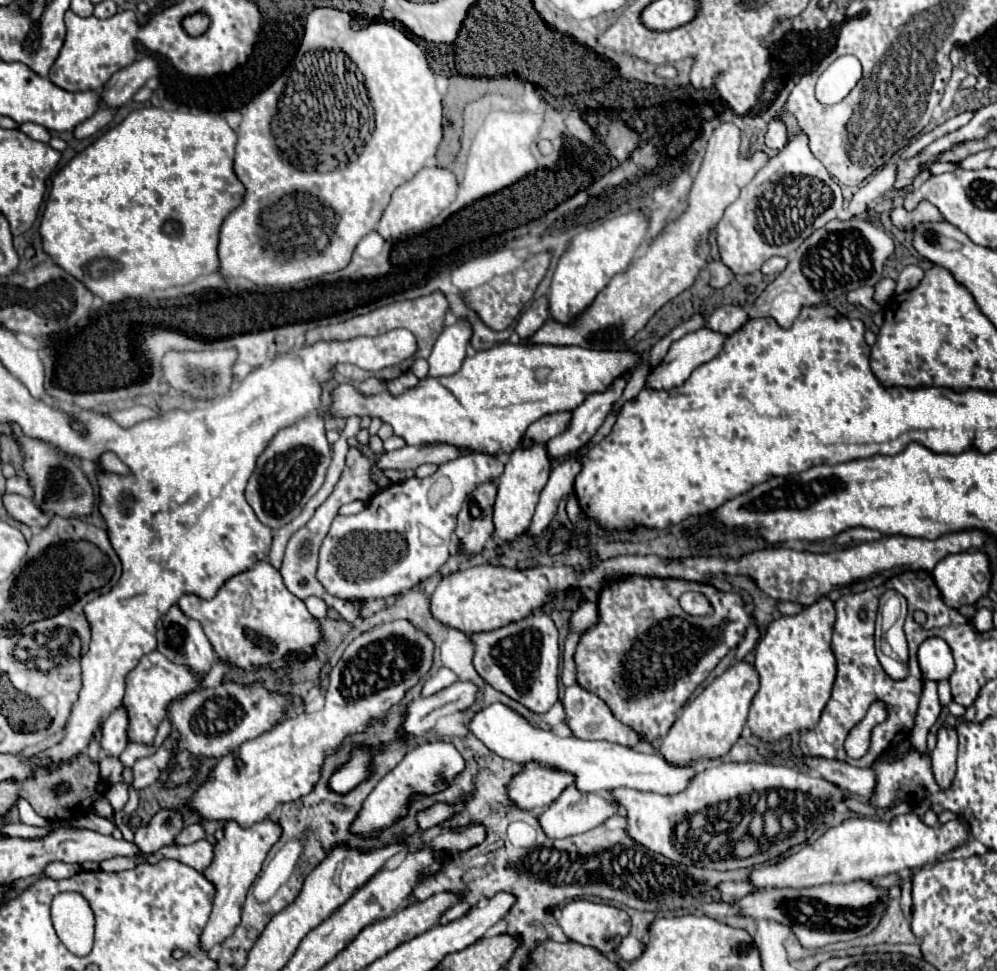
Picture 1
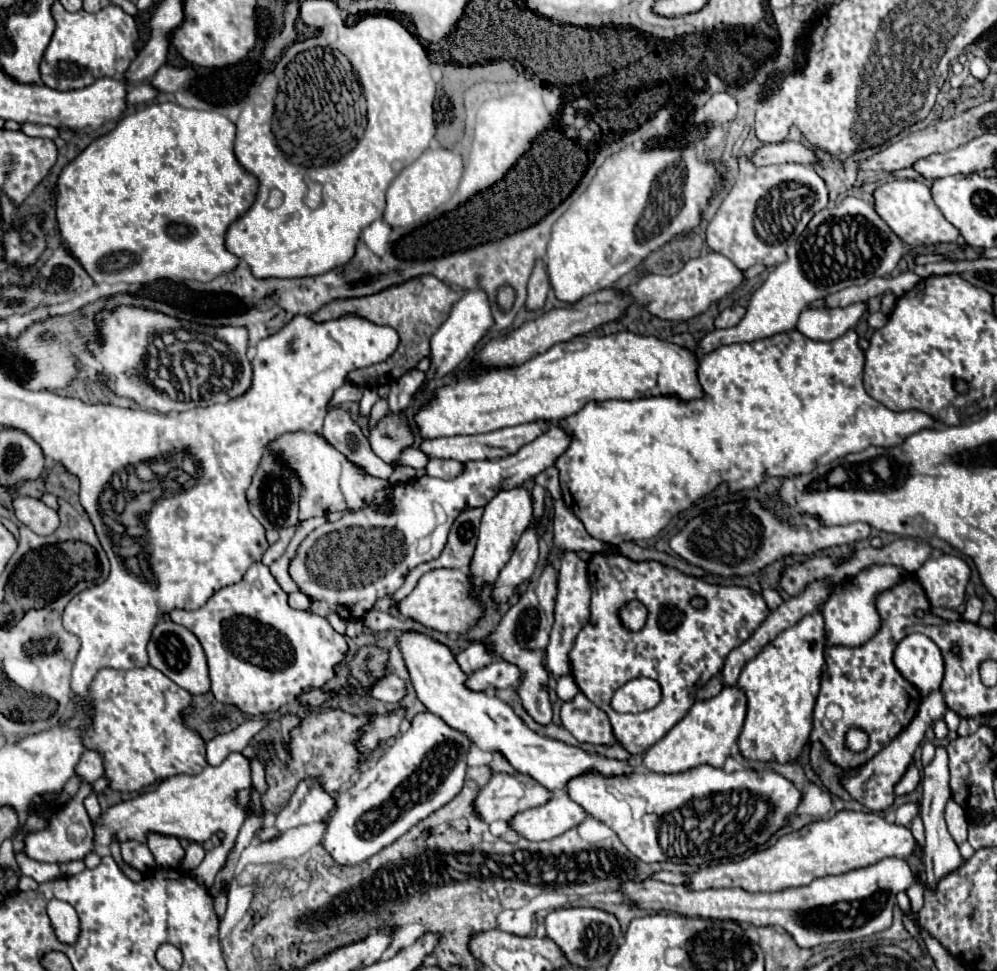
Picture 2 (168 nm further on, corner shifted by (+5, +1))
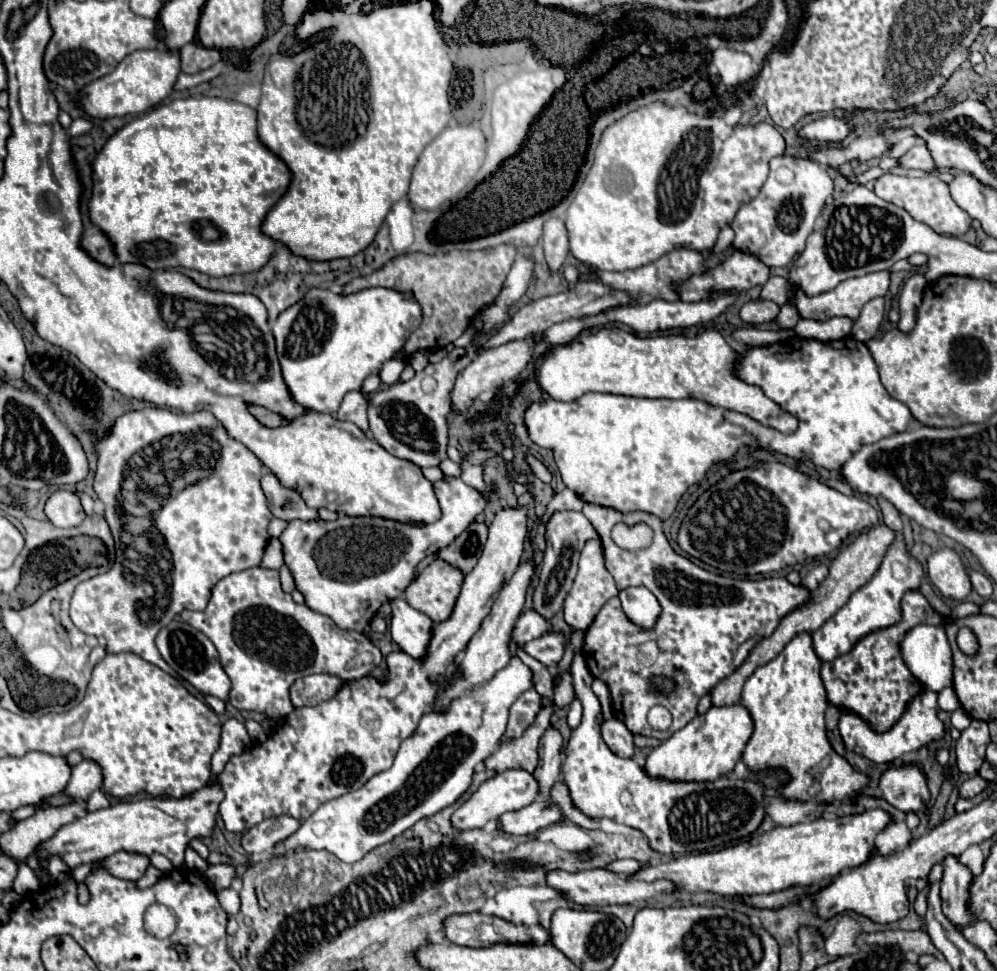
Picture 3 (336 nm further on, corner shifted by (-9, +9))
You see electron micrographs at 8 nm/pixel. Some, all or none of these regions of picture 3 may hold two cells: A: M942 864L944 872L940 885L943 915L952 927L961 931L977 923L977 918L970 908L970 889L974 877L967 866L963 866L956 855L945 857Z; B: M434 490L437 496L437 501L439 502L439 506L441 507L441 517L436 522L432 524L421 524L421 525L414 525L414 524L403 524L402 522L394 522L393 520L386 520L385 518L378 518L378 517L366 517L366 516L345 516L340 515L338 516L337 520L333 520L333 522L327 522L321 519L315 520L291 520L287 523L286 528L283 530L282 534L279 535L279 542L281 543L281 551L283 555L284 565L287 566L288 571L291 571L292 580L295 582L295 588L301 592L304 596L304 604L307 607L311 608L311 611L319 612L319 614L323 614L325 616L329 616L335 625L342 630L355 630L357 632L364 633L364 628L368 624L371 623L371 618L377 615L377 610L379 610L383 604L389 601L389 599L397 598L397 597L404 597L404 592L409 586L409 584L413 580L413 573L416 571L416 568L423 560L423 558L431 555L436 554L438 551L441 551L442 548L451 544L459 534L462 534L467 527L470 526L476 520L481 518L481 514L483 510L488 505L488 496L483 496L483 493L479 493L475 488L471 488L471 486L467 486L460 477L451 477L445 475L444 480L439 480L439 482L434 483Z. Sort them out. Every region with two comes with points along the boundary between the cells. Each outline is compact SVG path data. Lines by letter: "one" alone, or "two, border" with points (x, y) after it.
A: one
B: one

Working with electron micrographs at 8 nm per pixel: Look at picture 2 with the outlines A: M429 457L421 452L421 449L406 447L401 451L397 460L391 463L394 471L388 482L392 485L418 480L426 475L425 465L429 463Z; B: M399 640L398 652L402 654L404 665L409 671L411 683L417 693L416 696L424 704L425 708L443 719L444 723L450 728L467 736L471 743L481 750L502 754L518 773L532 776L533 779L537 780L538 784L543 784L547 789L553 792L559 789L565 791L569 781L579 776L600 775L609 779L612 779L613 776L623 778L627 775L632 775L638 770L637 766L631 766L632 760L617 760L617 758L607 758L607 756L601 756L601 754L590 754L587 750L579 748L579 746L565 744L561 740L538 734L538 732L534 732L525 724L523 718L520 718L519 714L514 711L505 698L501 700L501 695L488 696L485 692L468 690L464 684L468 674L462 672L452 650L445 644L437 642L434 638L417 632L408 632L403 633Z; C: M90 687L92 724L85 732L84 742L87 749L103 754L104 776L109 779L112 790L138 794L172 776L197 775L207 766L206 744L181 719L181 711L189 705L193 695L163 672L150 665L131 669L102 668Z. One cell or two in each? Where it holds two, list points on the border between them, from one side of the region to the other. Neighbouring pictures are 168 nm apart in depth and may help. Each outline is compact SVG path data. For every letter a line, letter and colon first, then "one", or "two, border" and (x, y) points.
A: two, border (393, 468), (400, 465), (409, 465), (417, 469), (423, 469)
B: one
C: one

